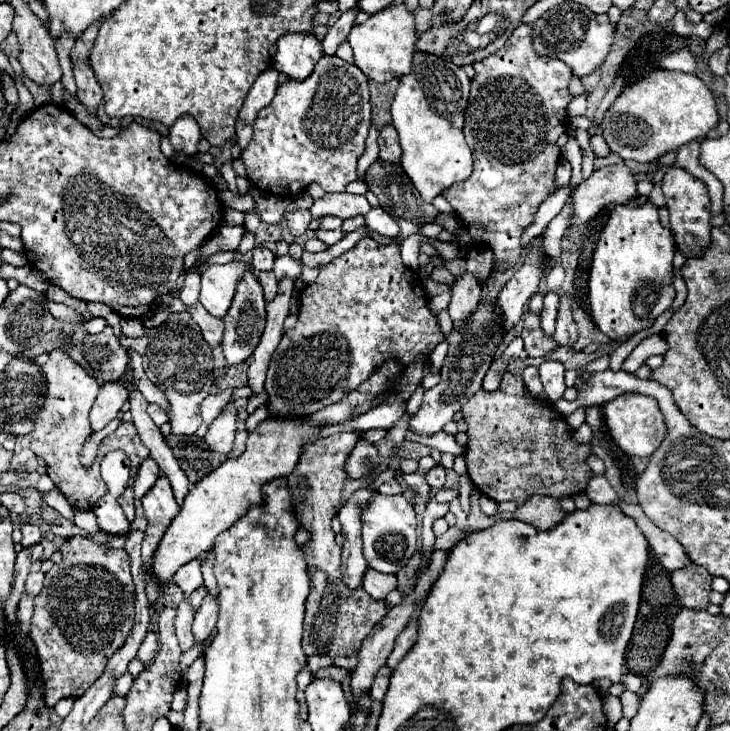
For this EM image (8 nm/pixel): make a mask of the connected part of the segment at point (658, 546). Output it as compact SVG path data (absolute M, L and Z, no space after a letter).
M620 499L618 503L622 505L622 509L624 509L626 515L630 515L630 517L636 519L638 527L640 527L642 533L648 537L648 541L650 541L650 545L652 545L652 551L656 553L658 561L662 563L662 567L664 567L668 573L672 573L672 571L676 571L676 569L686 567L686 565L692 563L692 559L688 559L688 553L684 551L684 547L680 547L680 543L678 543L672 535L668 535L666 531L658 529L658 527L644 515L644 511L642 511L642 507L640 507L638 503L632 505L632 503L624 503L622 499Z

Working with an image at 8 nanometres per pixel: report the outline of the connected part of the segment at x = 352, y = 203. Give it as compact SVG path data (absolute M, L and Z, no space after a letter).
M330 193L322 199L314 201L310 207L312 217L324 217L324 215L338 215L340 219L350 219L356 215L366 215L370 211L370 203L364 195L350 195L350 193Z

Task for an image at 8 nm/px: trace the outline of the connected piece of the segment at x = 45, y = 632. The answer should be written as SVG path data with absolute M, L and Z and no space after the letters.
M72 537L68 539L64 545L62 545L62 565L60 569L56 571L56 575L50 575L48 579L48 585L44 587L44 591L40 591L40 595L36 597L34 601L34 615L32 615L32 629L30 629L30 635L34 639L34 645L38 649L38 657L40 657L40 663L42 663L42 675L44 675L44 687L46 687L46 703L48 707L54 707L60 699L66 699L66 697L80 697L104 671L108 659L124 645L126 637L130 635L132 631L132 625L134 625L134 583L132 583L132 573L130 573L130 557L124 549L108 549L104 551L102 547L98 547L90 537Z

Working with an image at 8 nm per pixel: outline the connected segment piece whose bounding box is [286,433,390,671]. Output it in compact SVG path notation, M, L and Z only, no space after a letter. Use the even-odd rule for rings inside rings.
M334 433L330 437L318 439L304 447L304 453L296 465L296 471L286 477L288 489L292 495L292 507L300 529L306 529L310 539L304 543L302 551L308 563L308 577L310 577L310 595L306 599L306 617L304 617L304 639L302 649L310 655L330 655L336 667L354 671L358 663L358 651L362 639L366 639L376 623L380 623L390 605L386 601L372 599L364 587L344 587L340 579L340 565L342 565L342 547L334 541L334 531L330 521L338 515L342 505L340 493L348 479L346 475L346 461L358 443L356 433ZM322 603L322 617L316 617Z

